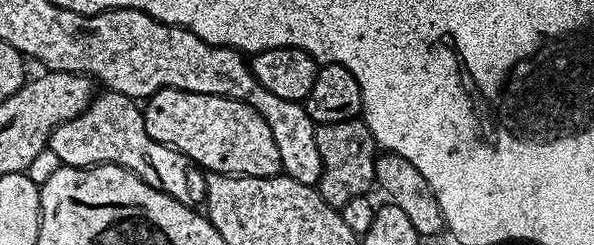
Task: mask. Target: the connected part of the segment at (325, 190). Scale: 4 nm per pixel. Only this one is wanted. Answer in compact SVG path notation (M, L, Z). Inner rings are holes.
M363 119L330 122L316 125L318 154L322 158L324 173L320 176L320 197L337 210L346 206L350 198L368 196L376 184L376 157L378 145Z

